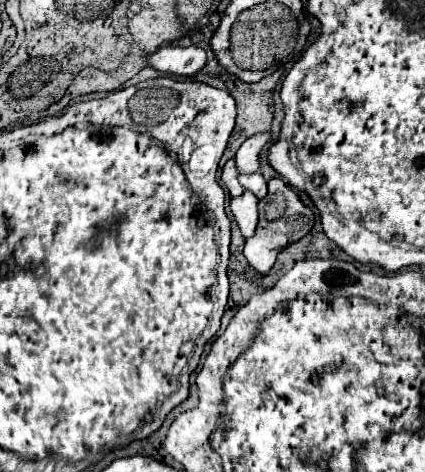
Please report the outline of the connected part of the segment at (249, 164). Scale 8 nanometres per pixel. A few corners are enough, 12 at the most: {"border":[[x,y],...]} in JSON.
{"border":[[269,134],[247,138],[235,154],[239,174],[259,170],[261,148]]}

